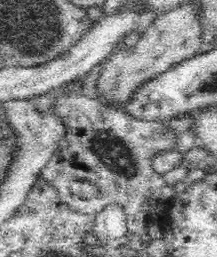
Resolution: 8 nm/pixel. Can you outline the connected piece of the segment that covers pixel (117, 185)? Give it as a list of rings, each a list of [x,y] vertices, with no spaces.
[[[59,96],[52,105],[68,125],[66,141],[69,147],[55,153],[53,160],[41,172],[40,177],[53,183],[63,201],[69,203],[71,208],[79,210],[79,212],[97,215],[107,205],[113,205],[113,203],[125,206],[127,231],[132,233],[131,238],[140,239],[147,233],[147,227],[153,223],[163,208],[160,197],[163,188],[166,187],[166,179],[163,178],[162,173],[154,169],[154,160],[177,149],[177,141],[179,141],[177,131],[173,127],[165,127],[165,120],[137,119],[117,107],[103,104],[103,101],[97,97]]]

